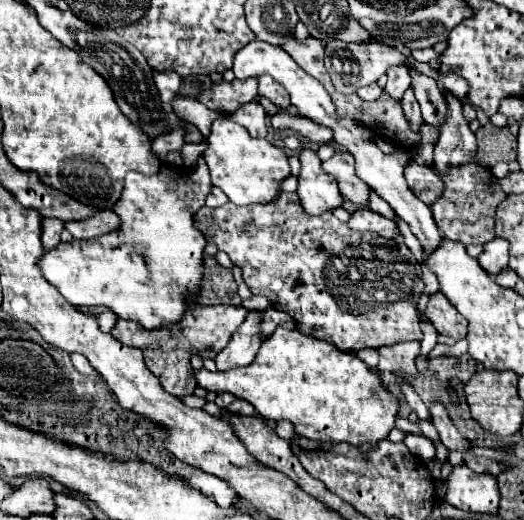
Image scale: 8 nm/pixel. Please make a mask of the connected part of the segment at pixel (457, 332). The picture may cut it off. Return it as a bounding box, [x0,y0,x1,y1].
[425,291,467,341]

